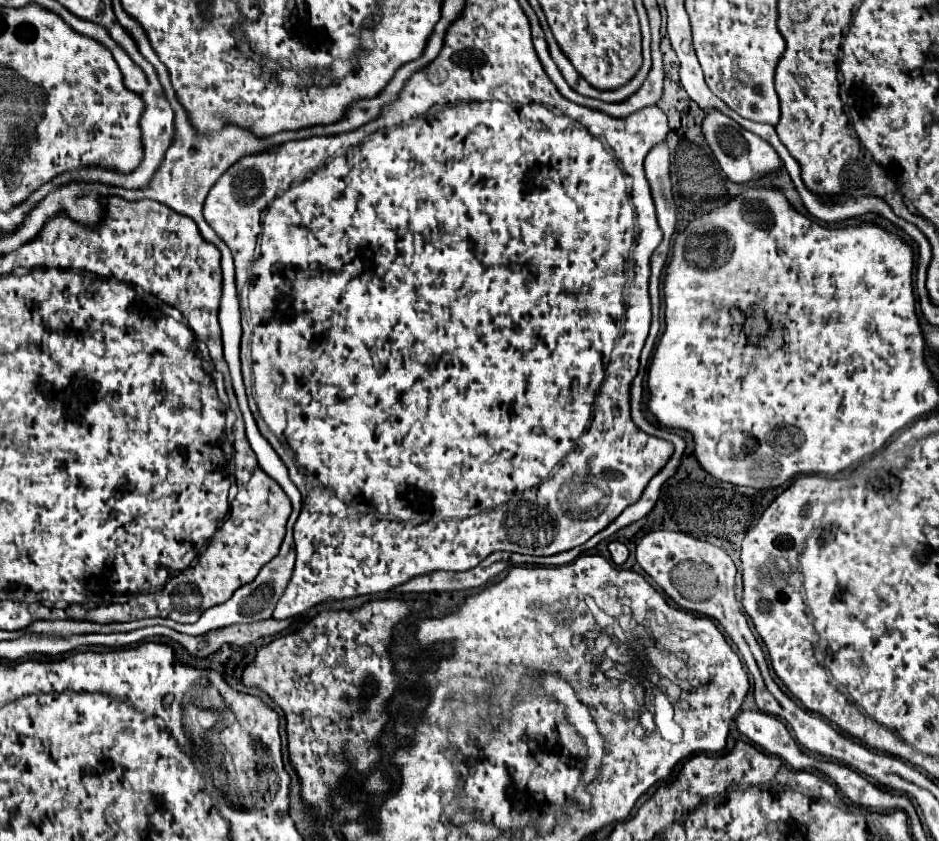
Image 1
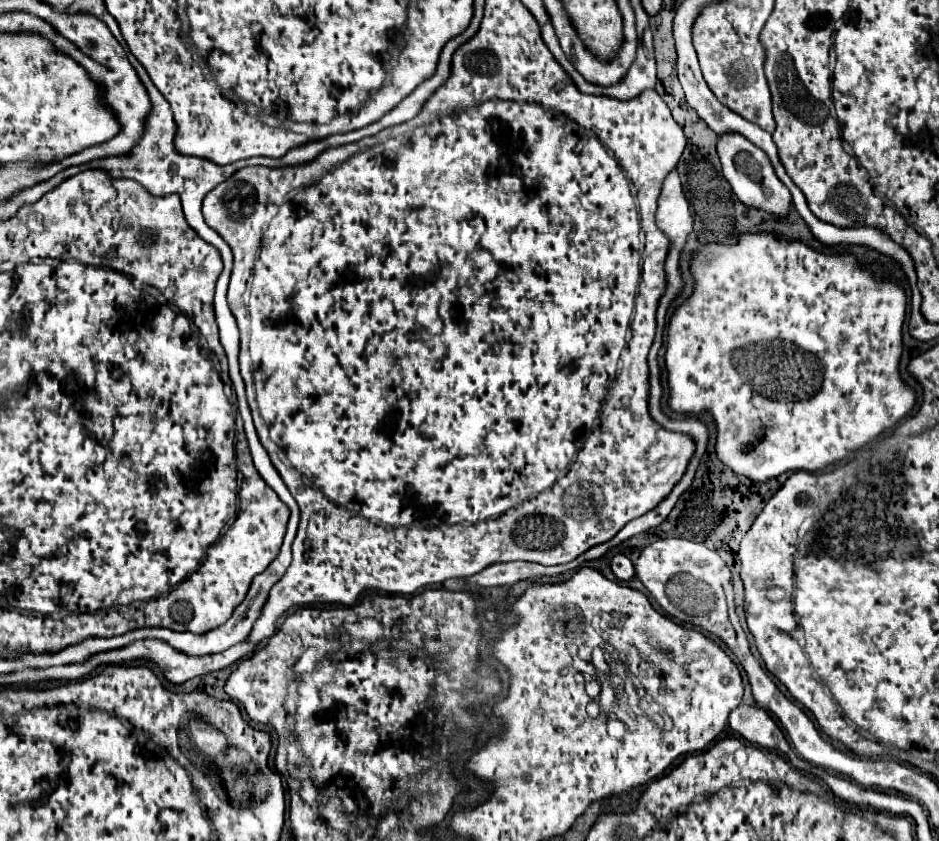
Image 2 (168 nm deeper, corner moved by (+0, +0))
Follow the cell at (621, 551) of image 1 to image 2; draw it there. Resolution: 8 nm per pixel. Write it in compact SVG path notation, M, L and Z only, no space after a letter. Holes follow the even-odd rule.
M615 555L611 559L611 571L615 573L615 577L619 581L629 581L635 575L635 567L633 567L633 563L625 555Z

